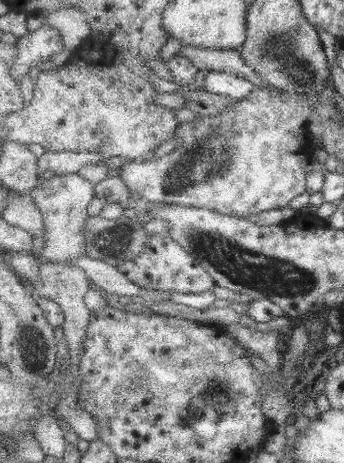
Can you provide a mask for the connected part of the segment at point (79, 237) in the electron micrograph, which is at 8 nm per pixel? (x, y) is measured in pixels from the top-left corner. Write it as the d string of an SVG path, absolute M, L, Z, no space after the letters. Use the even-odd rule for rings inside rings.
M78 174L55 175L51 179L40 180L29 191L36 207L43 214L45 232L47 232L47 241L44 242L42 252L39 254L42 260L70 264L89 251L90 248L87 247L87 239L85 239L85 226L89 220L89 211L87 211L89 203L97 196L94 187L94 183Z

